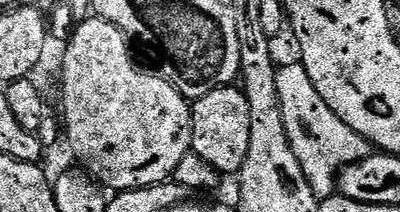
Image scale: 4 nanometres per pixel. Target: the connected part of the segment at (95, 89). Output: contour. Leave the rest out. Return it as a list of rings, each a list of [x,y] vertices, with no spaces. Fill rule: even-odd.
[[[89,16],[73,29],[63,47],[64,71],[60,74],[60,94],[64,97],[62,130],[66,144],[76,153],[81,167],[101,187],[112,192],[146,188],[167,182],[175,175],[182,156],[192,149],[192,107],[159,73],[147,74],[136,67],[128,51],[129,39],[104,18]]]

